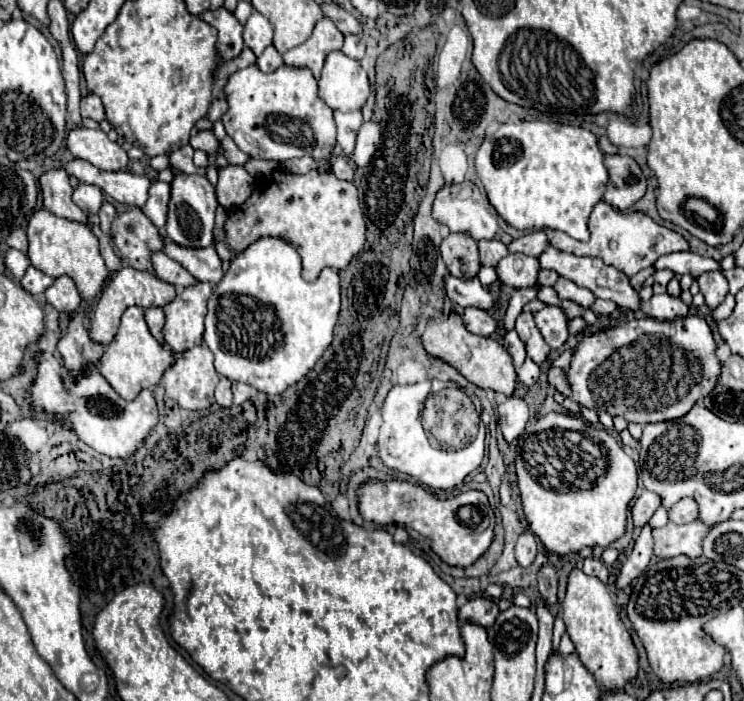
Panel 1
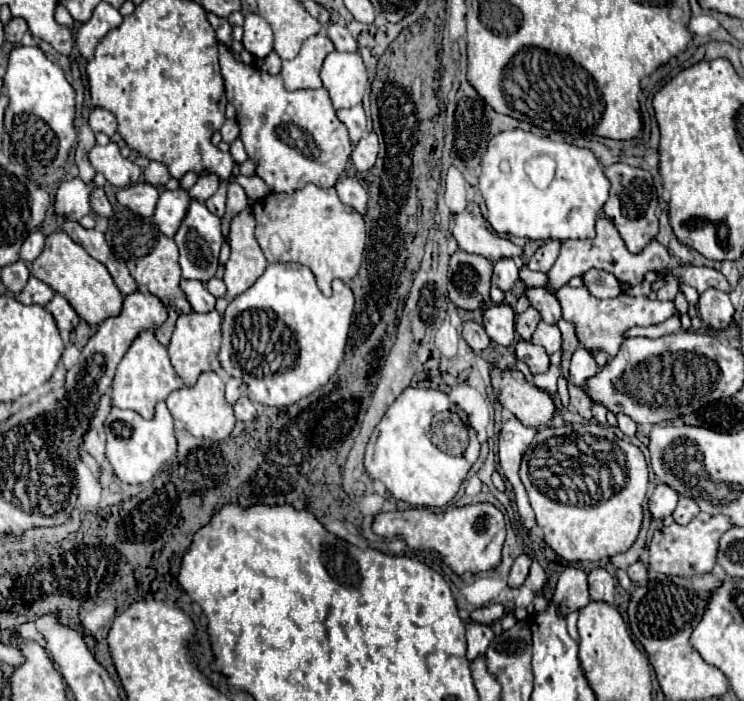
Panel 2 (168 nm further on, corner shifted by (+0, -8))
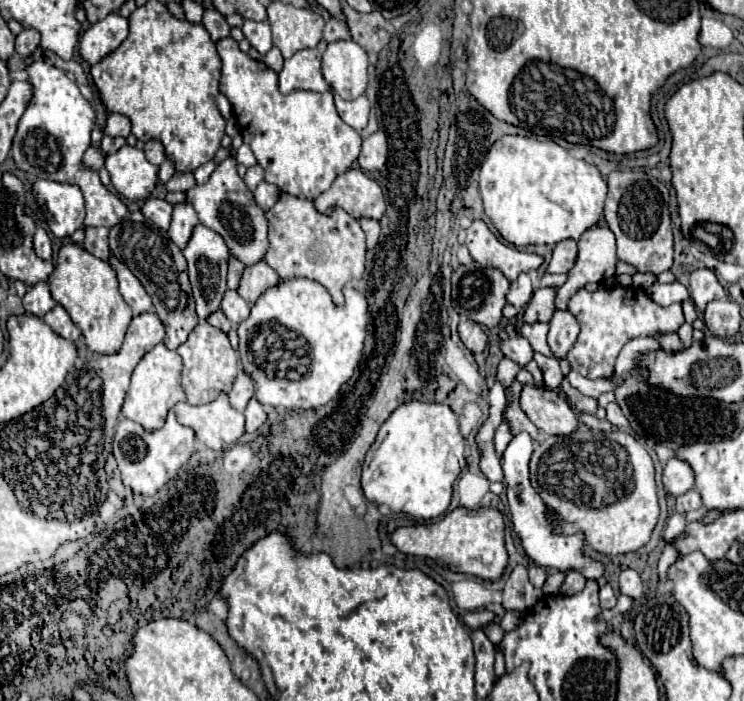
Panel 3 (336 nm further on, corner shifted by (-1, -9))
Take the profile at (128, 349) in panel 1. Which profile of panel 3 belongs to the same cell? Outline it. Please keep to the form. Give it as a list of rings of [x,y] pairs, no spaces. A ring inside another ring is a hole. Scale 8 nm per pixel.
[[[156,344],[140,358],[132,372],[132,382],[122,404],[122,414],[142,424],[146,430],[158,430],[164,424],[168,410],[180,400],[186,400],[186,394],[180,386],[180,356],[174,350],[168,350],[164,344]]]

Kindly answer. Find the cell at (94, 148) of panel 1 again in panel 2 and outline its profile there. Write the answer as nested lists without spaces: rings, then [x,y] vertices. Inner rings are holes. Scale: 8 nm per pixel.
[[[109,143],[105,147],[95,145],[89,151],[89,161],[95,167],[95,171],[103,173],[105,179],[115,185],[117,189],[123,189],[127,185],[135,185],[143,173],[143,169],[121,155],[117,143]]]

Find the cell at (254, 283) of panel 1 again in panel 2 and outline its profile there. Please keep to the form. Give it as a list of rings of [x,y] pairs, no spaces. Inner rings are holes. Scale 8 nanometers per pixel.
[[[273,263],[253,287],[229,303],[223,317],[223,343],[219,351],[221,367],[231,377],[239,377],[247,383],[247,397],[251,401],[273,407],[289,407],[323,387],[335,375],[345,355],[353,307],[355,297],[343,281],[335,279],[333,297],[325,297],[317,287],[315,275],[305,265]]]

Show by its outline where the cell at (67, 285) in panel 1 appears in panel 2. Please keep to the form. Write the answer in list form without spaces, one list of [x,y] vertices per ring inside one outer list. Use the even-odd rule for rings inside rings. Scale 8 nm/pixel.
[[[55,295],[51,299],[51,303],[45,305],[45,309],[53,315],[59,331],[63,331],[63,333],[71,333],[81,321],[79,315],[73,311],[73,307],[67,303],[67,299],[61,297],[61,295]]]

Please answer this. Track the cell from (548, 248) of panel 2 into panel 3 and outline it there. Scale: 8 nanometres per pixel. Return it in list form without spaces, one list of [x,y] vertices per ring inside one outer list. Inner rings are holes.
[[[564,240],[554,246],[552,258],[548,262],[546,272],[550,274],[564,274],[572,268],[572,262],[576,260],[576,242],[574,240]]]

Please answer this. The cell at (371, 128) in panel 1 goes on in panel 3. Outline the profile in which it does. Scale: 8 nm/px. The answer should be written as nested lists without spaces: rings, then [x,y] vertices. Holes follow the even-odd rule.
[[[374,132],[362,142],[362,152],[358,156],[358,164],[362,170],[380,170],[386,164],[388,142],[384,132]]]

